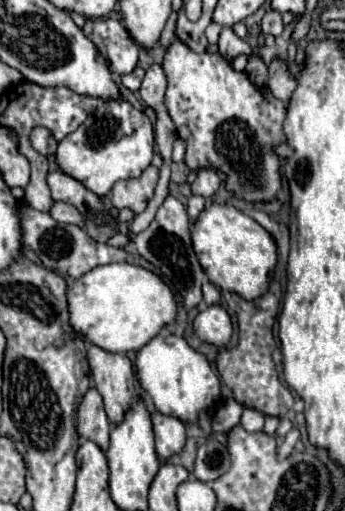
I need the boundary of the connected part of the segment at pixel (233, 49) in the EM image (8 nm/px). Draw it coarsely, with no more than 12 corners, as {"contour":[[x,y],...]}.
{"contour":[[232,28],[222,30],[220,56],[234,60],[240,54],[254,56],[246,40]]}

